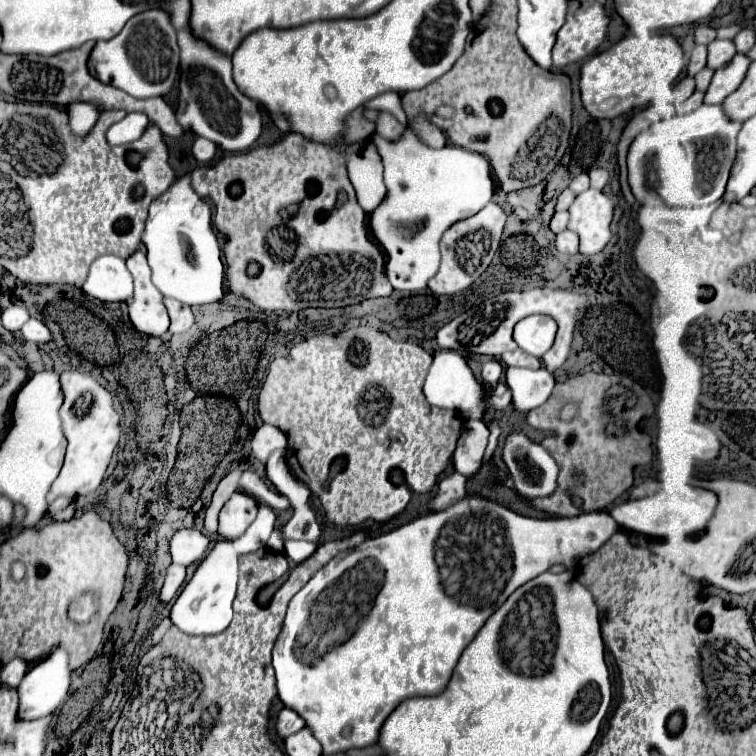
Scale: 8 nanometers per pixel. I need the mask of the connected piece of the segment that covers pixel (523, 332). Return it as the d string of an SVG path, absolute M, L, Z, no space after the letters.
M528 316L516 324L514 340L524 352L536 358L542 358L552 348L556 330L558 330L558 324L554 318Z

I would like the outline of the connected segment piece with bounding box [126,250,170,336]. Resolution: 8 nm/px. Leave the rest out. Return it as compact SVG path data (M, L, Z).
M136 250L126 260L126 266L134 279L134 298L128 306L134 328L148 336L162 336L170 326L170 318L162 292L152 284L146 252Z

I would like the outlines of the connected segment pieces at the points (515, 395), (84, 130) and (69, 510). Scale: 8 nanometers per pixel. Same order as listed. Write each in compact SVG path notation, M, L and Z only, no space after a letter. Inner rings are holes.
M508 368L508 384L512 388L512 414L524 416L528 410L548 400L556 380L548 370Z
M82 102L82 104L70 106L68 114L70 114L70 126L72 126L72 130L76 134L80 134L80 136L86 136L90 132L90 128L94 126L94 122L96 122L100 112L94 106L84 106L84 102Z
M56 498L48 508L52 520L70 520L74 512L76 512L76 502L72 498Z

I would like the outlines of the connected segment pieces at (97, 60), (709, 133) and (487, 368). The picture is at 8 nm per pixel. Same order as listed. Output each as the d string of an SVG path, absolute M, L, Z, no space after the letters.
M146 10L130 18L124 30L112 40L100 40L90 54L88 68L100 82L120 88L136 98L164 96L178 78L176 32L164 10Z
M702 104L698 110L690 114L678 114L670 120L662 120L646 134L640 134L628 154L628 170L630 170L630 160L642 160L642 148L646 146L648 156L652 156L652 170L650 178L646 172L646 182L644 182L644 166L638 166L630 170L632 178L632 190L654 190L668 206L682 206L692 204L692 206L704 206L720 200L726 192L730 168L736 158L736 134L740 132L742 122L730 120L722 108L722 104Z
M488 360L484 366L482 366L482 378L484 382L488 382L490 386L496 386L498 380L502 378L502 364L498 360Z

